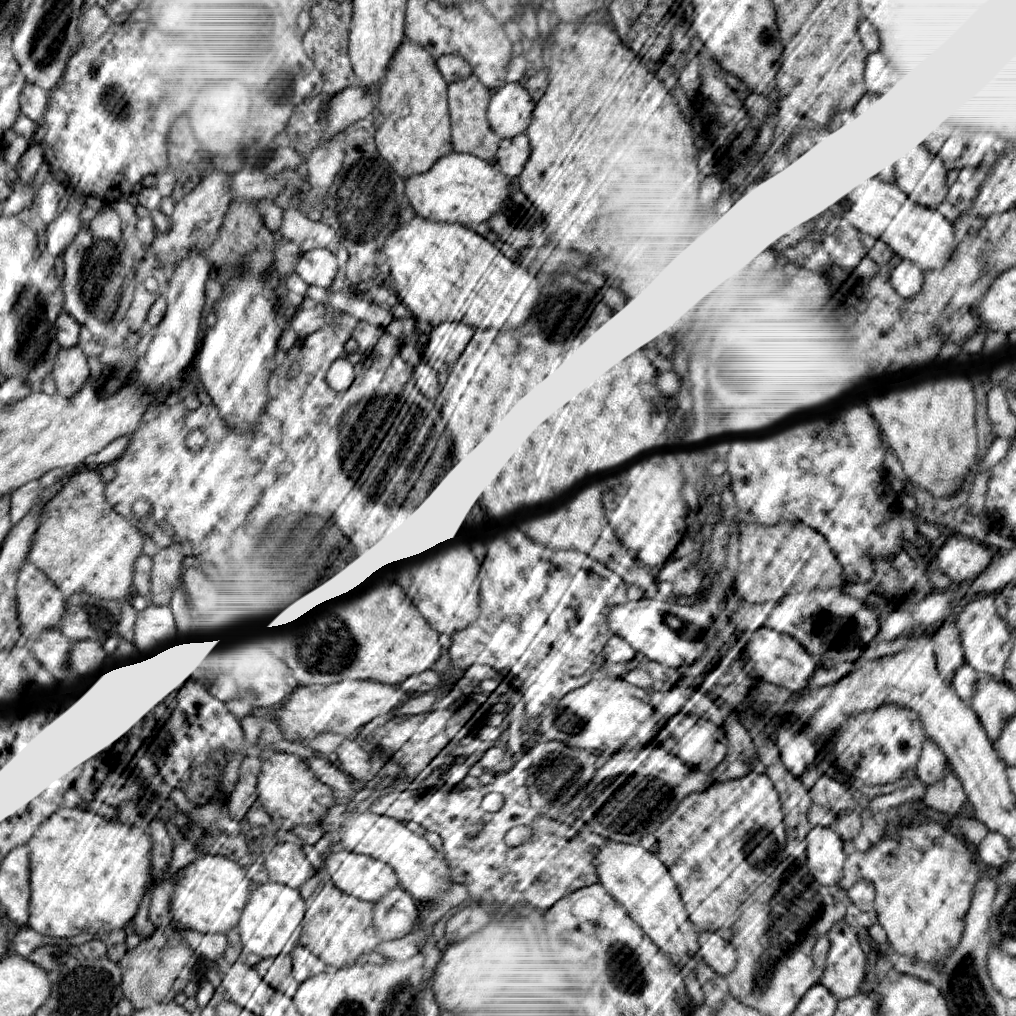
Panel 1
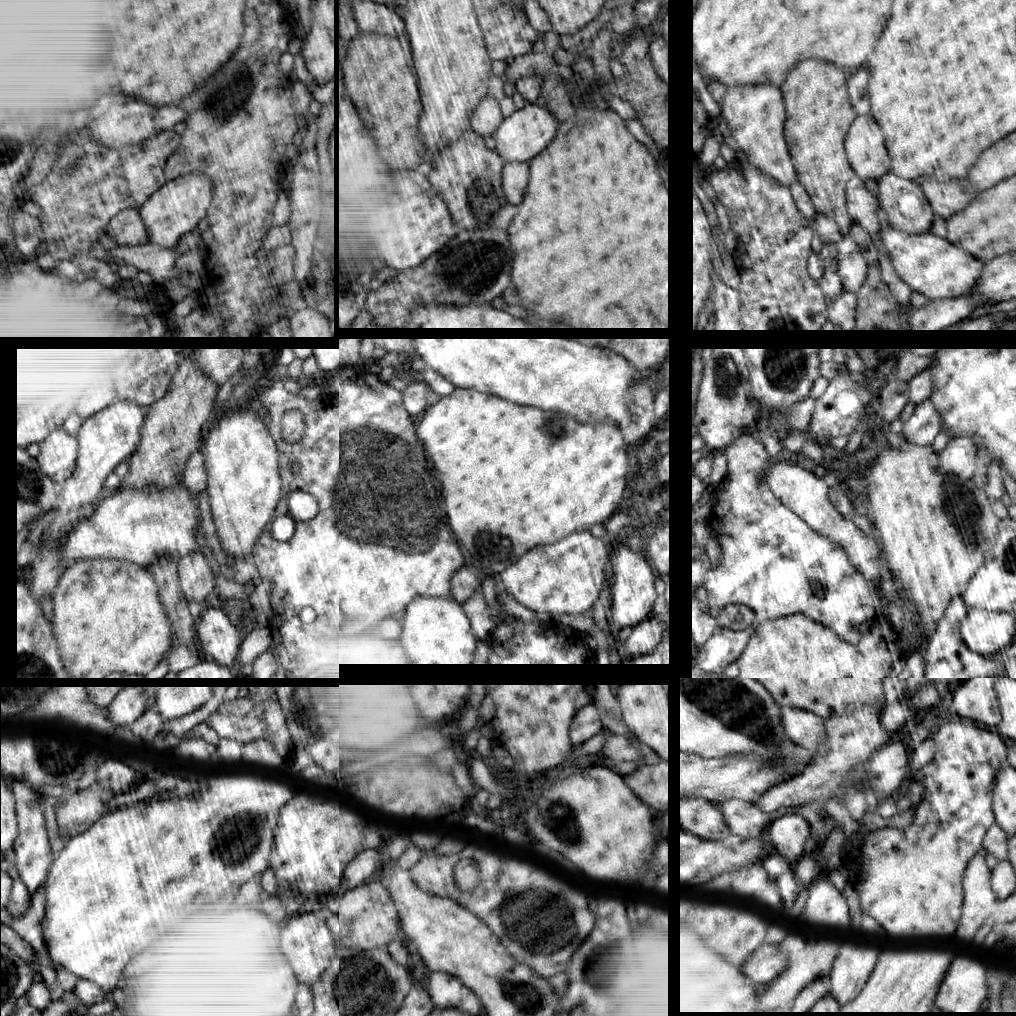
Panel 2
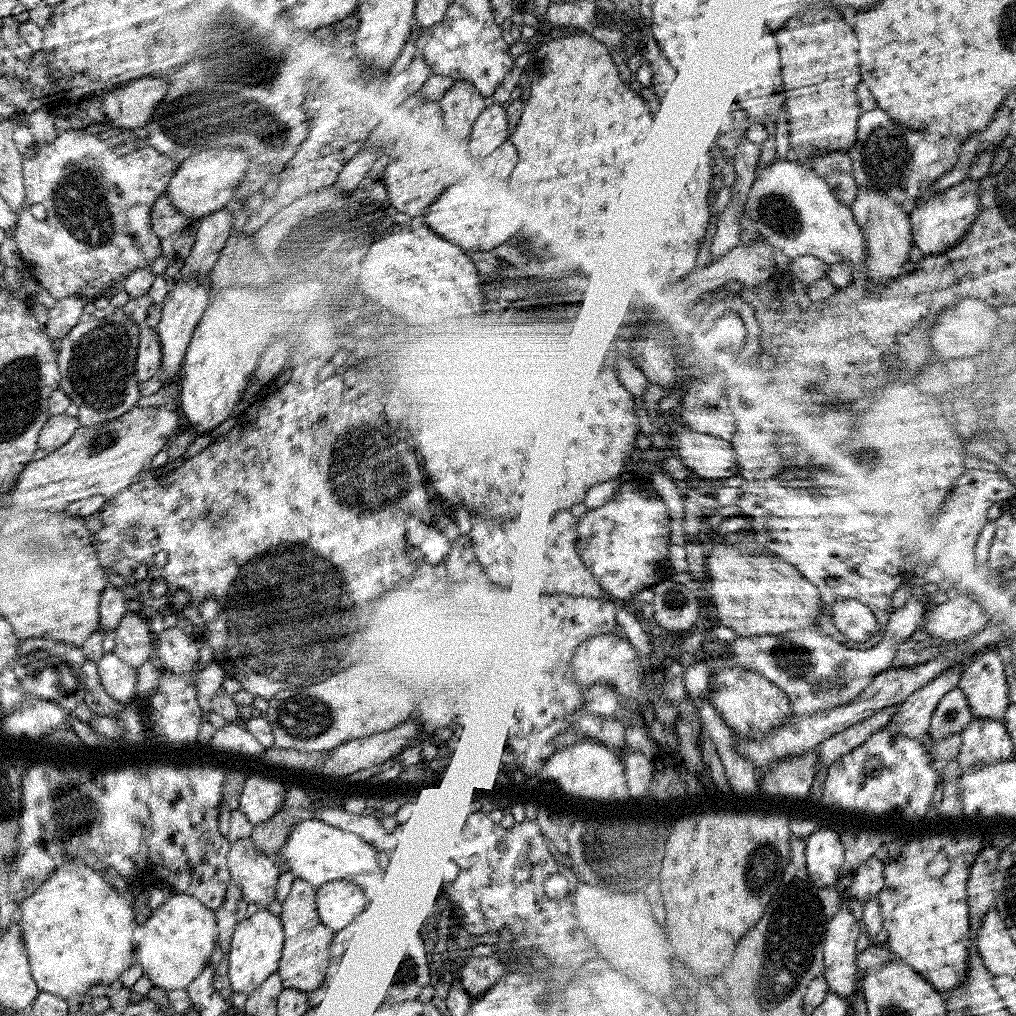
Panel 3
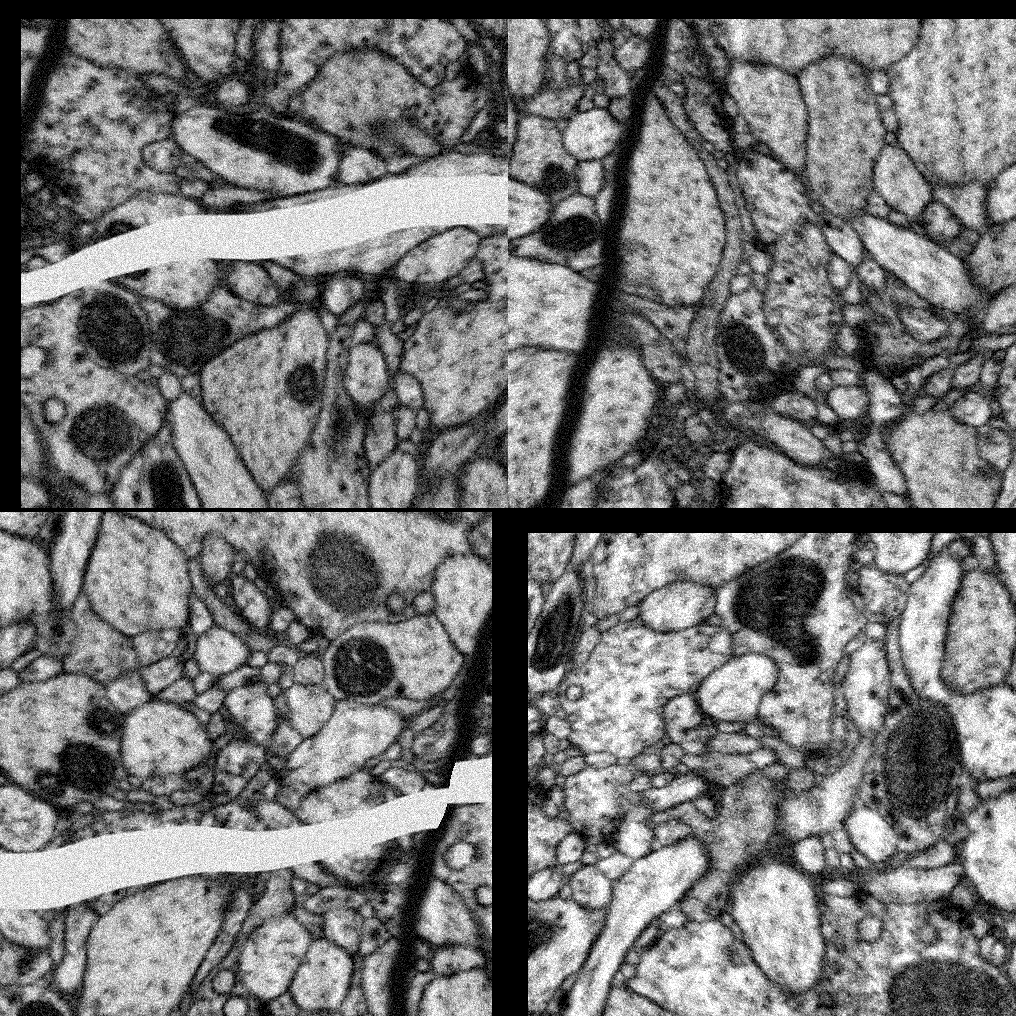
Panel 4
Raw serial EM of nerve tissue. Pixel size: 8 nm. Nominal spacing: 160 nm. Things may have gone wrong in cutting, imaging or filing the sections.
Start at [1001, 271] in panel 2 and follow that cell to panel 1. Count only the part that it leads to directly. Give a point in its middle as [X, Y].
[1013, 302]

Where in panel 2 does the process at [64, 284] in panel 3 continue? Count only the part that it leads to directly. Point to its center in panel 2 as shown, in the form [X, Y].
[90, 185]

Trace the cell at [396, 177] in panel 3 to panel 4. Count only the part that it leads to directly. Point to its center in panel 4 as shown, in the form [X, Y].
[984, 626]

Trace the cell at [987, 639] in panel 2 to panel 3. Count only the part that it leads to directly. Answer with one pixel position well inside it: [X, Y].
[956, 620]

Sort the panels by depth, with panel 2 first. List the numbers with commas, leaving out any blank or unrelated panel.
2, 4, 1, 3

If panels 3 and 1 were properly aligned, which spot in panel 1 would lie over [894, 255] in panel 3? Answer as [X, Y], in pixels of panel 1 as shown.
[932, 224]

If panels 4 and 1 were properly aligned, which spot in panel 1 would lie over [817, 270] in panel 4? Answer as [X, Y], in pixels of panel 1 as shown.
[829, 263]

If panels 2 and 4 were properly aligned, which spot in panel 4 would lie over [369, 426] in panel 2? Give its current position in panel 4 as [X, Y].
[954, 961]

